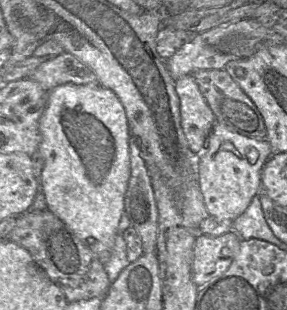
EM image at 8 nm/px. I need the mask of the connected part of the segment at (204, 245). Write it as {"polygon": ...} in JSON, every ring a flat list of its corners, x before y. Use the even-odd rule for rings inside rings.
{"polygon":[[230,230,212,237,198,233,193,248,192,281,202,287,220,276,238,253,241,238]]}

